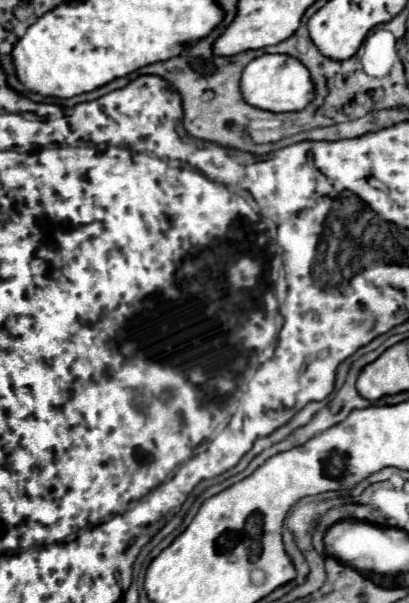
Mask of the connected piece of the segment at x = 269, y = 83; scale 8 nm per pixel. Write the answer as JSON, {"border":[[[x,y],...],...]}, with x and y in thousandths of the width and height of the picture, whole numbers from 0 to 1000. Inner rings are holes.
{"border":[[[638,91],[599,111],[589,154],[594,164],[628,181],[667,187],[741,184],[765,167],[765,131],[756,131],[756,114],[711,91]]]}

